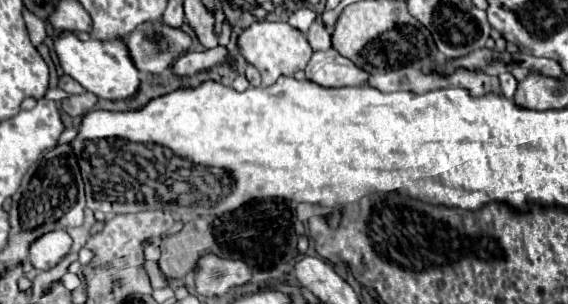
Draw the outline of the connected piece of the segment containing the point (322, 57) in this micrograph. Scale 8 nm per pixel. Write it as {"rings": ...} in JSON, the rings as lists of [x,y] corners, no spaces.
{"rings":[[[334,48],[324,52],[314,52],[304,72],[308,80],[318,82],[320,86],[326,86],[326,88],[360,86],[370,78],[366,70],[358,68],[350,58],[338,54]]]}

